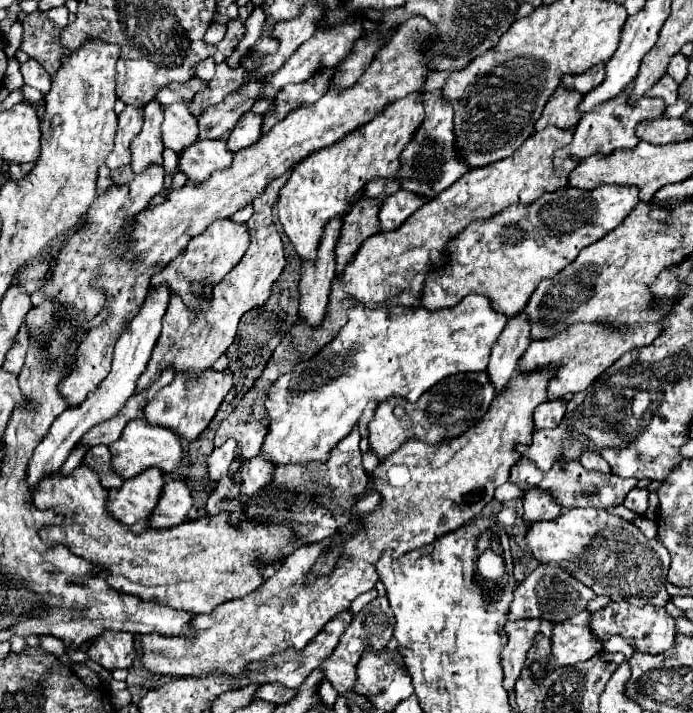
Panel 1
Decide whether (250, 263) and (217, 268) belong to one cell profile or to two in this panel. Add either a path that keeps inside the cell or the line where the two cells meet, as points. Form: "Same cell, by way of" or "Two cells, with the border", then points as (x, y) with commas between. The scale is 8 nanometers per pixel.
Two cells, with the border (208, 307), (210, 307), (212, 300), (212, 287), (216, 283), (221, 282), (239, 264), (245, 252), (247, 252), (250, 244), (250, 234), (246, 224)

